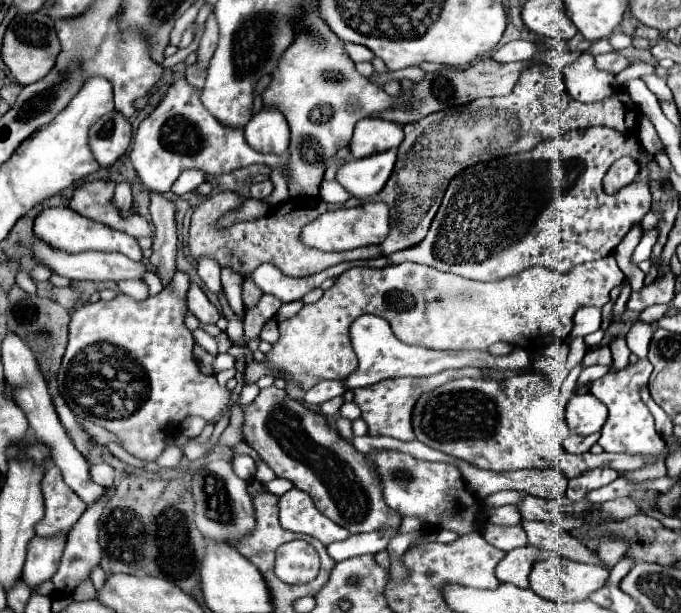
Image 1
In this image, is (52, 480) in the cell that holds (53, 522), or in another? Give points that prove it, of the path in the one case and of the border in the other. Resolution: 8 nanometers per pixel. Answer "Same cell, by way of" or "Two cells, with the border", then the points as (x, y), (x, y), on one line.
Same cell, by way of (50, 492)

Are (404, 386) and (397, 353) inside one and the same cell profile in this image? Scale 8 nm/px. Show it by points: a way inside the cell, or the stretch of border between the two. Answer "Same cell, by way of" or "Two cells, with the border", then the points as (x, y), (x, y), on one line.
Two cells, with the border (354, 390), (358, 389), (358, 387), (372, 386), (374, 383), (379, 383), (384, 379), (427, 377), (428, 375), (435, 375), (448, 369), (457, 369)

